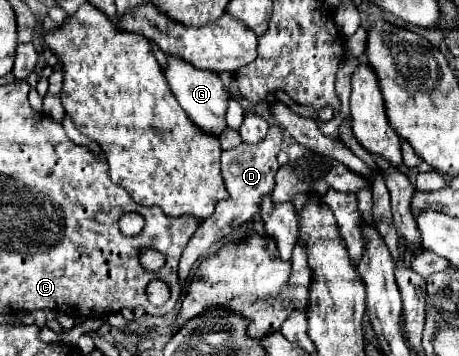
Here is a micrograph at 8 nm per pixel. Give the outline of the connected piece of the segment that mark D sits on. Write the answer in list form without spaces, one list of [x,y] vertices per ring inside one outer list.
[[[270,126],[270,130],[264,136],[264,140],[260,140],[258,144],[246,144],[246,142],[242,142],[240,146],[222,152],[222,176],[224,176],[226,190],[228,190],[230,196],[226,200],[218,202],[214,214],[210,218],[202,220],[200,226],[198,226],[198,230],[190,238],[184,254],[180,258],[180,266],[178,266],[178,278],[180,278],[182,286],[186,284],[188,274],[192,270],[192,266],[196,264],[196,260],[202,254],[206,254],[208,248],[212,248],[220,238],[230,236],[236,226],[246,224],[248,220],[252,220],[252,216],[260,210],[262,196],[270,194],[270,190],[274,188],[274,174],[278,172],[276,156],[278,156],[280,150],[282,150],[282,132],[280,132],[278,126]]]

